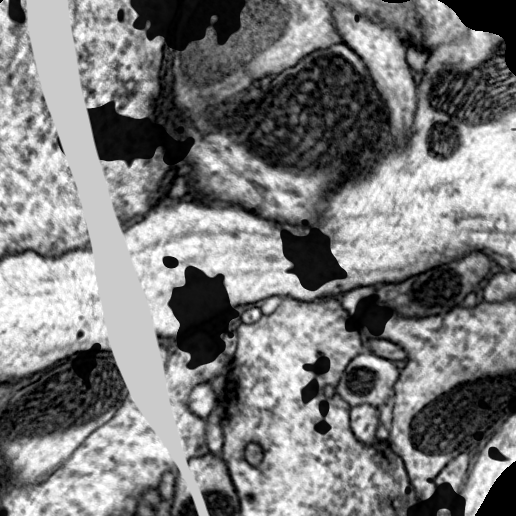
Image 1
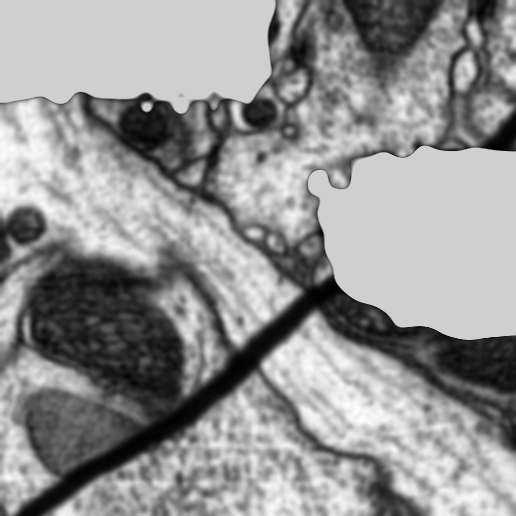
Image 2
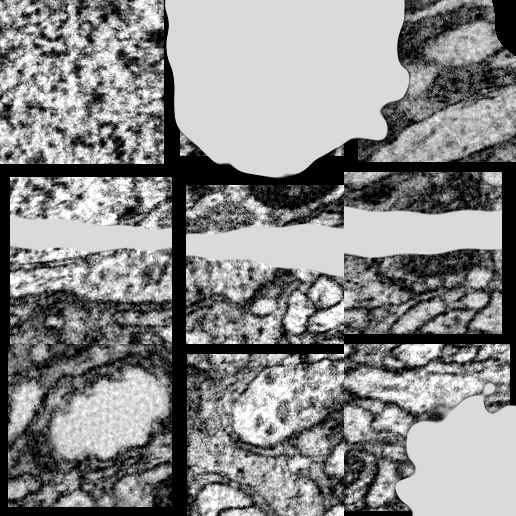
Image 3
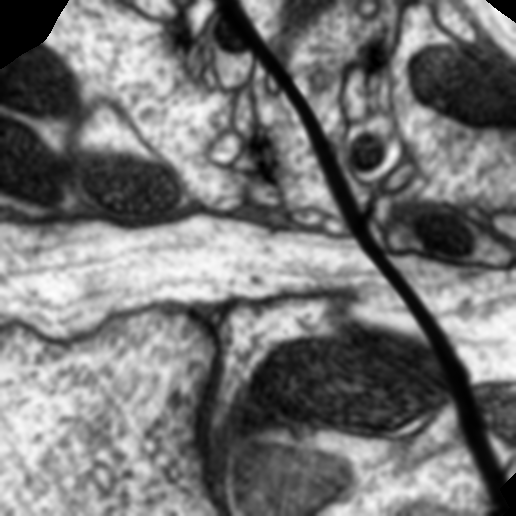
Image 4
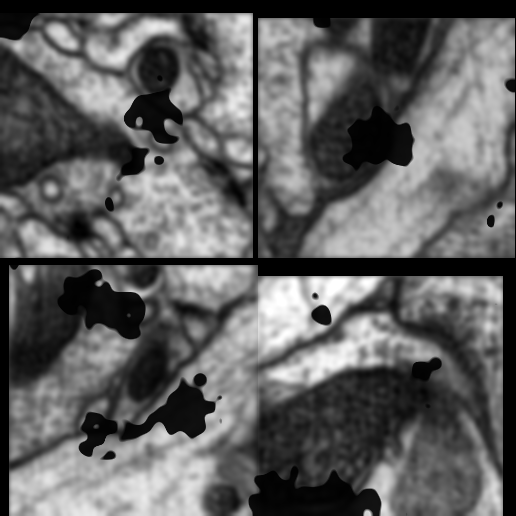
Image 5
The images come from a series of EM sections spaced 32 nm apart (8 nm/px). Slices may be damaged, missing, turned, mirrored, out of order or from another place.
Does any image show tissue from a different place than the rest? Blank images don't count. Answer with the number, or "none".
3

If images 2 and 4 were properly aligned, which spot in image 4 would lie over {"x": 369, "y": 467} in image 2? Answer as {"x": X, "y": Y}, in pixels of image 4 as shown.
{"x": 20, "y": 334}

